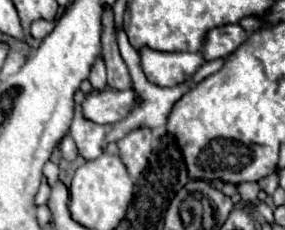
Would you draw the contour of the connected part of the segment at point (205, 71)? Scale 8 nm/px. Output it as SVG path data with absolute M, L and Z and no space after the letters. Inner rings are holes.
M214 59L214 61L206 61L200 69L198 69L198 73L192 77L192 81L190 83L200 83L202 79L206 79L208 75L212 75L212 73L216 73L220 67L224 65L224 61L222 59Z

